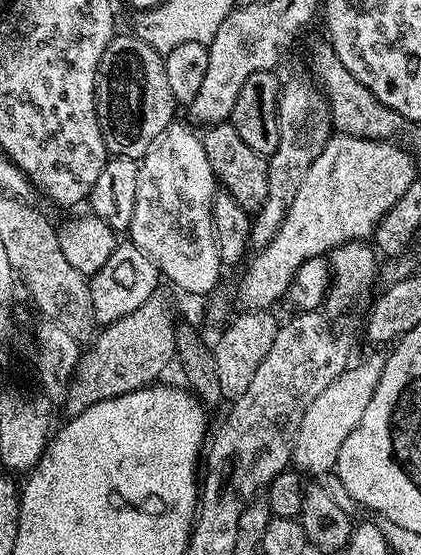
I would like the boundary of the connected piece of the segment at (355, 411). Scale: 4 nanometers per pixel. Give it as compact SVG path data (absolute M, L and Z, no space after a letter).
M374 351L363 365L351 364L339 377L332 379L332 383L328 383L320 395L316 395L308 411L304 411L304 419L300 419L300 431L294 440L292 465L295 470L306 475L321 475L331 472L339 464L344 439L348 439L348 435L356 431L360 419L364 419L364 411L368 403L372 403L372 395L376 391L376 383L380 383L385 362L385 356Z

